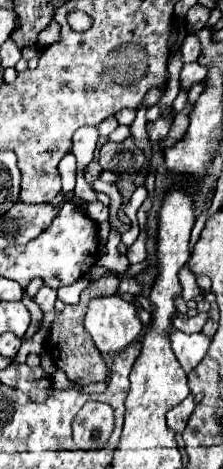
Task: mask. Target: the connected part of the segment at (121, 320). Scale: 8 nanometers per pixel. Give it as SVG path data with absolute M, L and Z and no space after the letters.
M109 295L89 301L85 329L99 351L121 351L139 337L143 325L133 303Z

